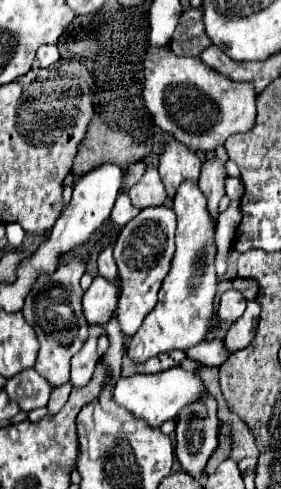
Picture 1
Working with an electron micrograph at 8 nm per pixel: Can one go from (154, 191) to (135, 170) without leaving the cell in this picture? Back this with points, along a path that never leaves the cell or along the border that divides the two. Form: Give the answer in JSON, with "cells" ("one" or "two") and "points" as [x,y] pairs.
{"cells":"two","points":[[128,193],[129,189],[131,189],[131,187],[133,187],[135,183],[138,183],[139,179],[143,177],[145,171],[148,168],[148,165]]}

